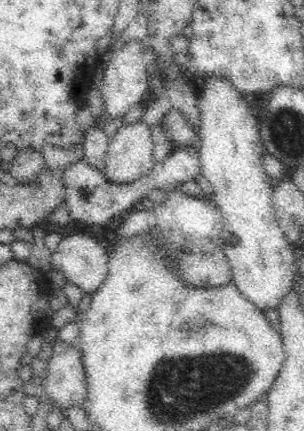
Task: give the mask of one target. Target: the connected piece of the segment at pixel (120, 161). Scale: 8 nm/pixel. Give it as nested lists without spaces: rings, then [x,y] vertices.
[[[137,122],[122,126],[110,138],[104,160],[104,176],[114,184],[133,184],[150,174],[153,162],[151,127]]]

